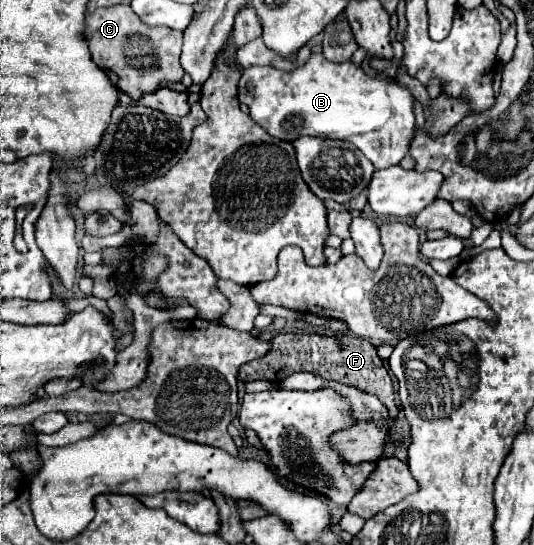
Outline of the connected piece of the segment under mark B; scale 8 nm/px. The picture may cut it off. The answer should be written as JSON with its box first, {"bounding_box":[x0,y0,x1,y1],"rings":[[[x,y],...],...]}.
{"bounding_box":[239,52,415,168],"rings":[[[311,52],[309,60],[293,70],[281,72],[271,66],[251,66],[243,72],[239,80],[239,102],[249,108],[249,116],[257,122],[265,132],[285,142],[293,142],[299,136],[317,136],[317,138],[333,138],[353,142],[371,162],[379,168],[399,166],[399,162],[409,154],[409,146],[415,134],[415,110],[413,110],[413,94],[407,86],[399,82],[387,82],[381,78],[369,76],[361,66],[353,66],[347,62],[329,62],[323,54]]]}

